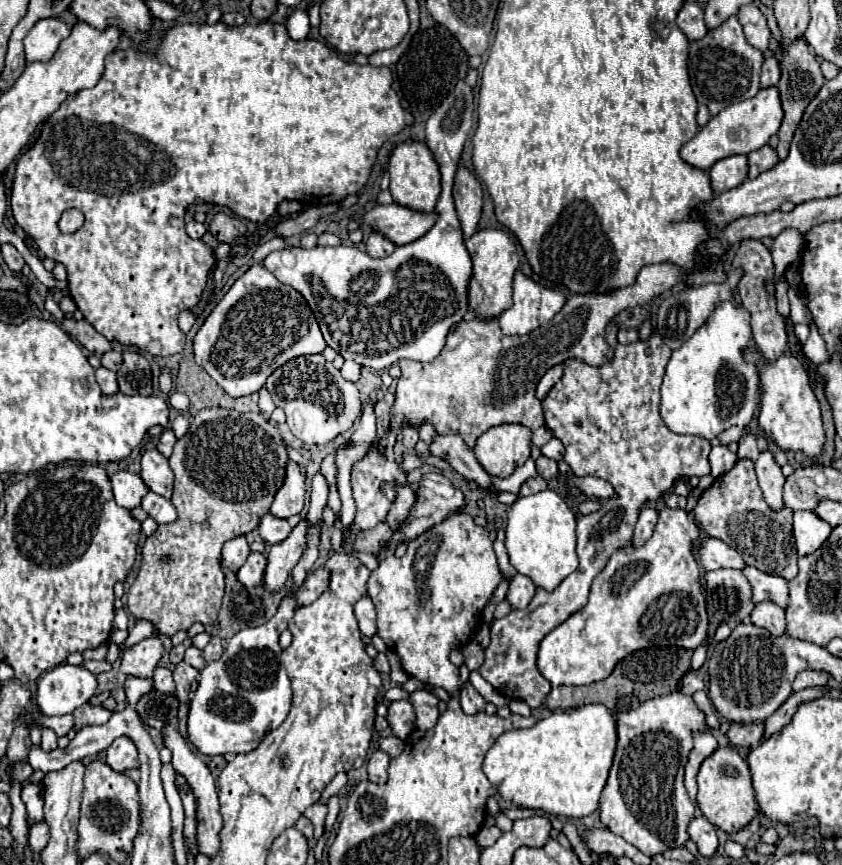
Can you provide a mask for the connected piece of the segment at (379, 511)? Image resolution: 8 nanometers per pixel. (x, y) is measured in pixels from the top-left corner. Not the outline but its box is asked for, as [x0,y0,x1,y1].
[351,452,407,530]

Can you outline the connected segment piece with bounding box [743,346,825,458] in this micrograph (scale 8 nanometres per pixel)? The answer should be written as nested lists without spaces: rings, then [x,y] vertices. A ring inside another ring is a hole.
[[[747,346],[743,350],[745,362],[753,362],[757,366],[761,396],[759,396],[759,430],[771,436],[773,444],[785,452],[803,452],[805,456],[821,456],[825,444],[825,430],[821,422],[819,400],[809,384],[809,374],[805,366],[789,352],[779,356],[775,362],[763,358],[757,346]]]

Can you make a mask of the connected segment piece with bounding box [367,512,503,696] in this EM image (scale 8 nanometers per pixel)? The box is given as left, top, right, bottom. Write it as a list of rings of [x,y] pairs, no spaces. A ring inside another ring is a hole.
[[[465,512],[455,514],[421,534],[417,540],[411,540],[403,558],[387,554],[379,560],[377,570],[371,572],[367,586],[371,586],[371,600],[377,610],[377,636],[381,636],[385,644],[395,642],[395,652],[409,676],[417,680],[435,680],[449,696],[457,696],[461,688],[459,668],[449,662],[449,652],[471,640],[475,628],[481,624],[483,608],[493,600],[493,592],[501,580],[503,576],[487,528],[477,526]]]

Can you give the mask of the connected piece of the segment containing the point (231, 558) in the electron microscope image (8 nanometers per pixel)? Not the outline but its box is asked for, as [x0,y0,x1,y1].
[223,536,249,572]

